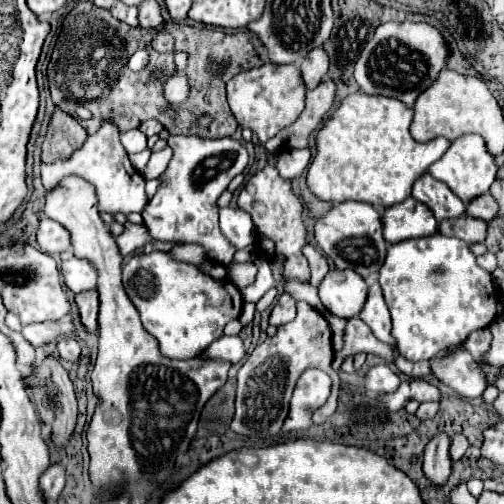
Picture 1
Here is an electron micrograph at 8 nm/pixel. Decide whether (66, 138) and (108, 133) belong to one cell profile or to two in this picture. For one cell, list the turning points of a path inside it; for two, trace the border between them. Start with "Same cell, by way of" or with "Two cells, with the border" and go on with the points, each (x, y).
Two cells, with the border (43, 162), (51, 163), (55, 160), (62, 160), (68, 158), (75, 150), (81, 148), (81, 146), (84, 144), (84, 141), (88, 138), (89, 134)

